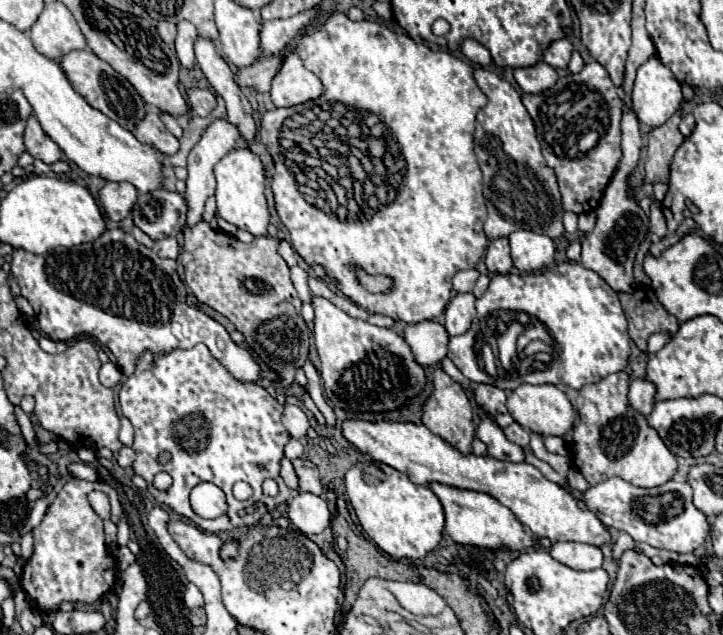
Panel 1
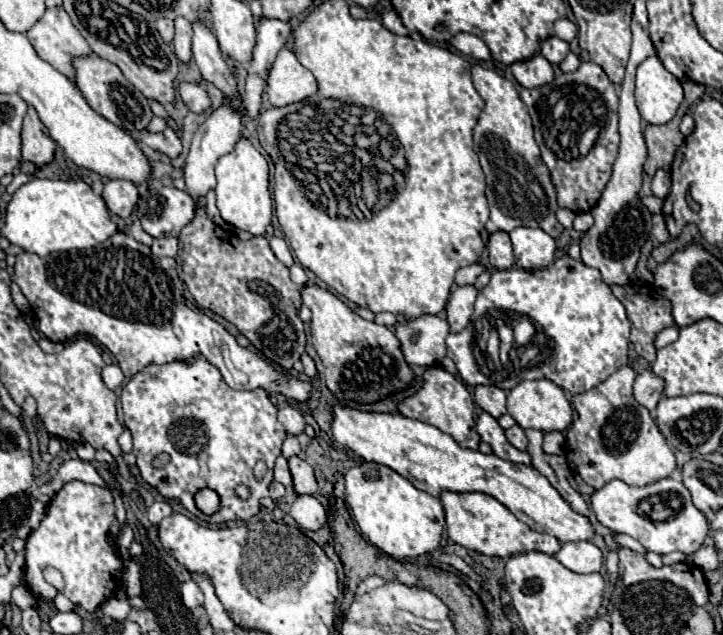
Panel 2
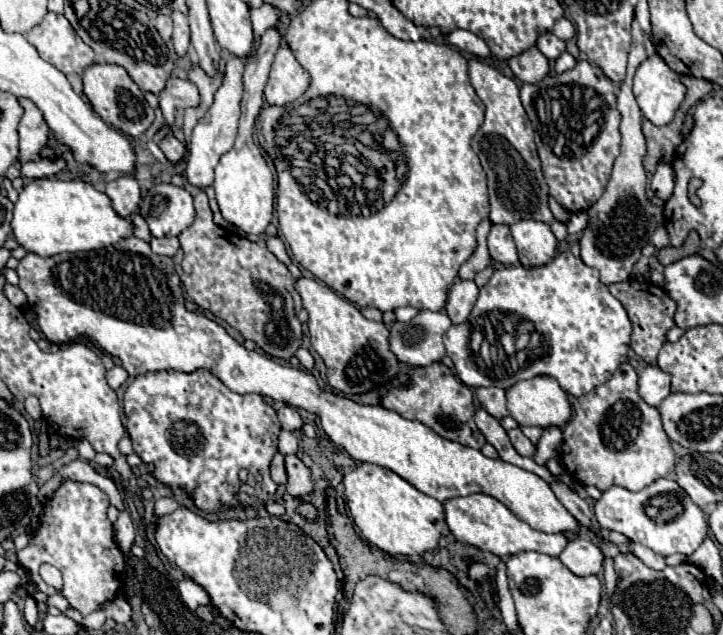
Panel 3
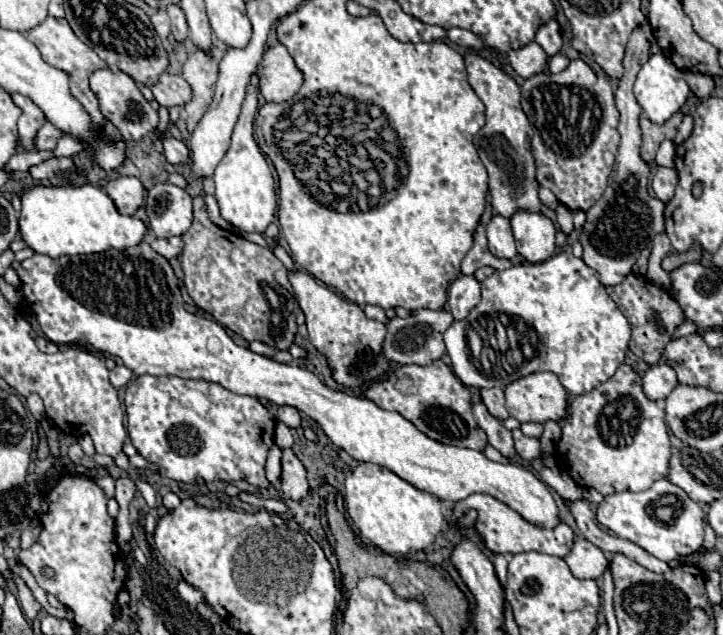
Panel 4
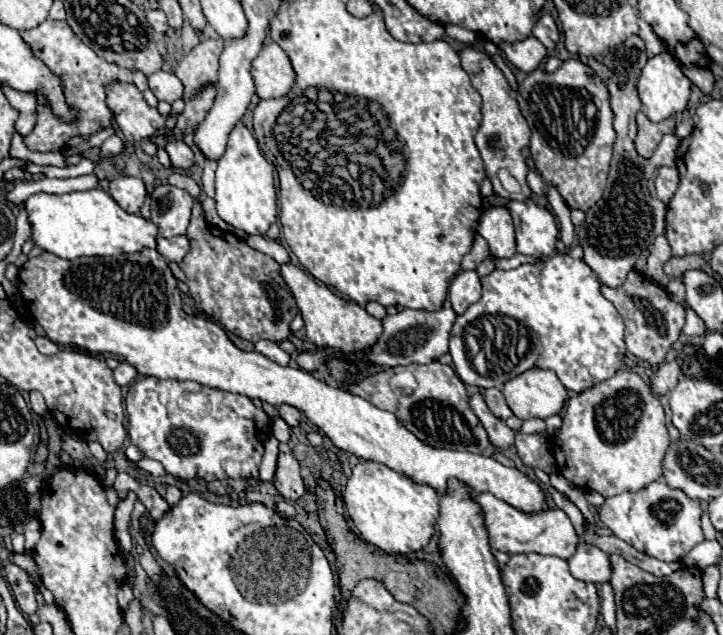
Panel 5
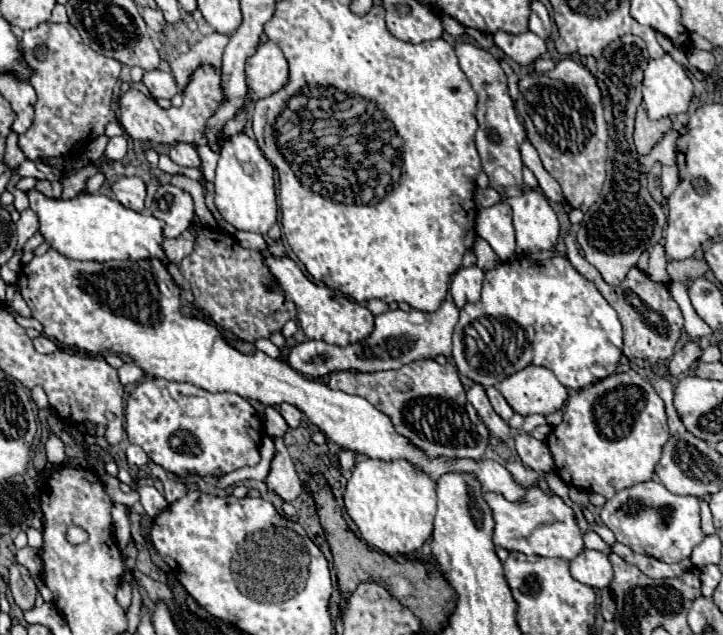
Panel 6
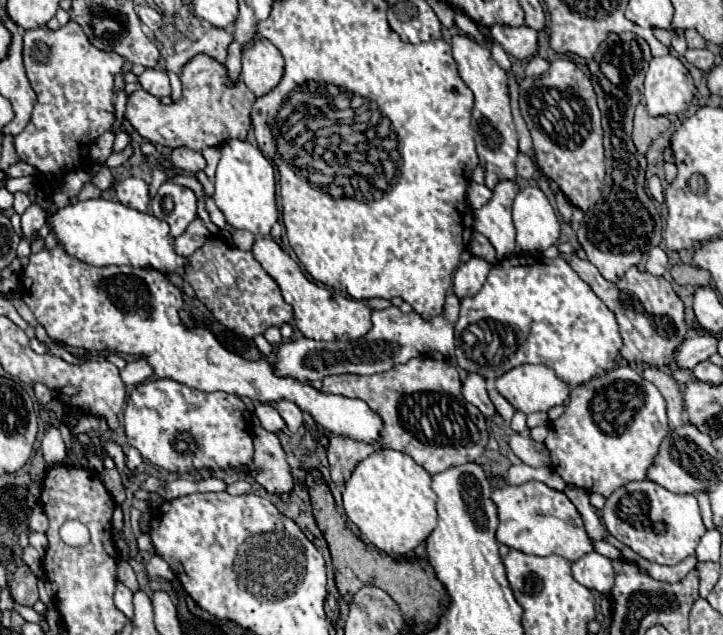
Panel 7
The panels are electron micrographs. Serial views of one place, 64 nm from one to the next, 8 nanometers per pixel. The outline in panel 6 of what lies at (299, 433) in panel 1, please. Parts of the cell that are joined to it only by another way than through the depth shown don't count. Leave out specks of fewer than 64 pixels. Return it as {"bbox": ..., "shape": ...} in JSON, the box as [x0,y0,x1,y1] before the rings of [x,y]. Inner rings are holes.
{"bbox":[278,404,302,428],"shape":[[[280,404],[280,406],[278,406],[278,412],[280,412],[282,418],[288,422],[290,428],[298,428],[298,424],[300,424],[300,420],[302,420],[302,412],[300,412],[296,406],[292,406],[292,404]]]}

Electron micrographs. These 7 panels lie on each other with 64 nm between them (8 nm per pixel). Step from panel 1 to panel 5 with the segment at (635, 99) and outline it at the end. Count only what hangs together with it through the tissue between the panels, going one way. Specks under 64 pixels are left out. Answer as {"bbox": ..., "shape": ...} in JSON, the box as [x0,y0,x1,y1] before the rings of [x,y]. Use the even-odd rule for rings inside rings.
{"bbox":[638,52,692,122],"shape":[[[660,52],[658,56],[654,56],[646,62],[646,66],[642,68],[642,74],[638,78],[638,96],[642,100],[642,112],[652,122],[662,122],[674,114],[684,112],[688,98],[690,98],[690,86],[692,84],[684,76],[680,64],[668,52]]]}

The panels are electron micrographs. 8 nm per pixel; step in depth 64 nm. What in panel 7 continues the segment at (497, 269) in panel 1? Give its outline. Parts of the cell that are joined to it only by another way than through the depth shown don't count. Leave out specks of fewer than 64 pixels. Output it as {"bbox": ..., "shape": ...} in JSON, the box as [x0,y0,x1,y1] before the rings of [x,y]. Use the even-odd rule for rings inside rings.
{"bbox":[474,180,516,261],"shape":[[[502,180],[494,188],[492,200],[480,210],[474,210],[474,230],[492,242],[499,261],[515,254],[516,230],[512,221],[512,200],[516,192],[516,182]]]}

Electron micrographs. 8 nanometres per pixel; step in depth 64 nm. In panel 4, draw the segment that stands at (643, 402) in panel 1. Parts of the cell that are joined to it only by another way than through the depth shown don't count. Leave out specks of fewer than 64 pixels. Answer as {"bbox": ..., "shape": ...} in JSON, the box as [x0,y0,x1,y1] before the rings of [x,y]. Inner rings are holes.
{"bbox":[642,362,676,400],"shape":[[[660,362],[652,368],[648,368],[648,372],[644,374],[642,378],[642,388],[644,388],[644,394],[650,398],[650,400],[664,400],[676,386],[676,374],[674,370]]]}

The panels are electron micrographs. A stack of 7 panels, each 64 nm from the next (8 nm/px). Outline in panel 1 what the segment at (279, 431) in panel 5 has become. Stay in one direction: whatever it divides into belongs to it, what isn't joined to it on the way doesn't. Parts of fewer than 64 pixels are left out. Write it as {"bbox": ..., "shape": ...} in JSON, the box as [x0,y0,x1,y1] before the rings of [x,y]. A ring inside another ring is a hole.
{"bbox":[286,438,304,460],"shape":[[[290,438],[290,442],[286,444],[286,458],[296,460],[296,458],[302,458],[302,456],[304,456],[304,447],[298,440]]]}

